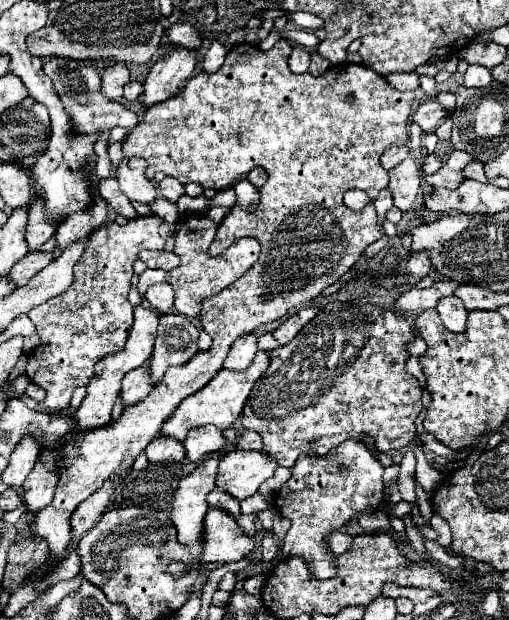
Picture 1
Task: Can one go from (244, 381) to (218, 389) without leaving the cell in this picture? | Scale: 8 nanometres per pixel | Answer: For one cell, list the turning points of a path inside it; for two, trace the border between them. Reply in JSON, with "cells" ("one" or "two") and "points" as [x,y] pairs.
{"cells":"one","points":[[234,388]]}

